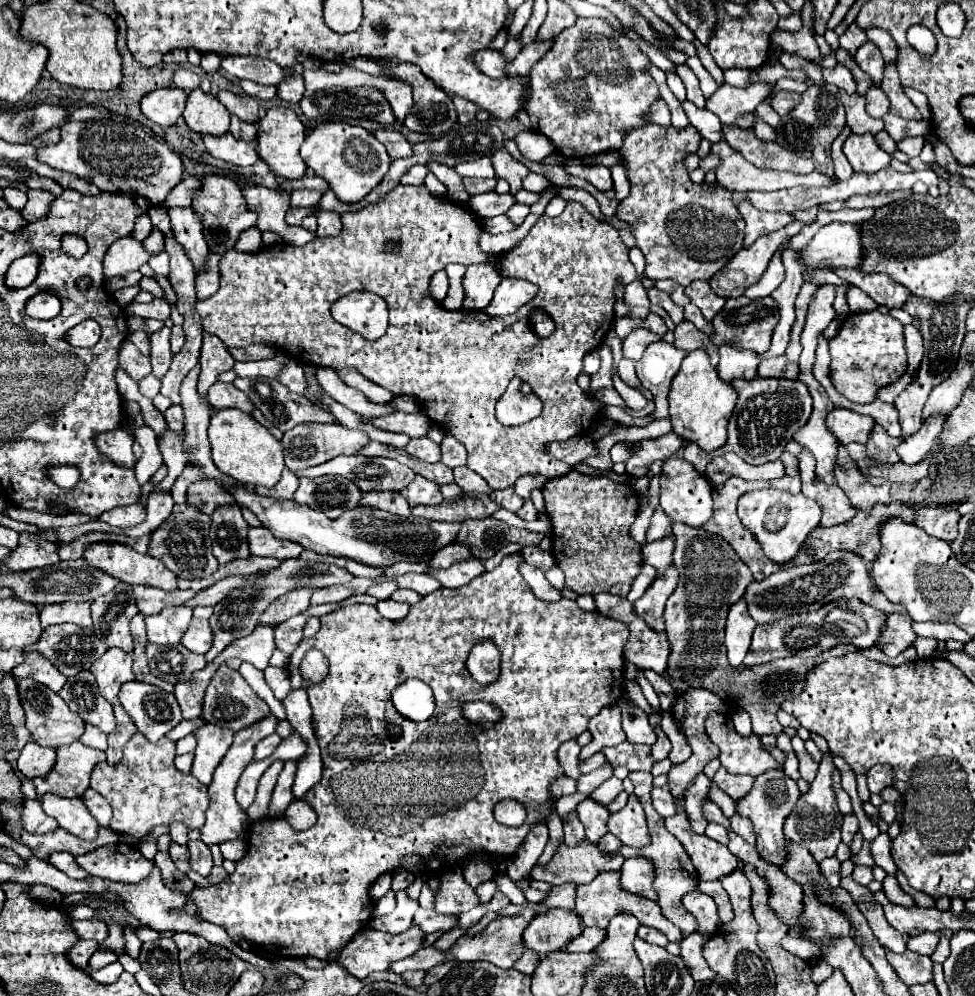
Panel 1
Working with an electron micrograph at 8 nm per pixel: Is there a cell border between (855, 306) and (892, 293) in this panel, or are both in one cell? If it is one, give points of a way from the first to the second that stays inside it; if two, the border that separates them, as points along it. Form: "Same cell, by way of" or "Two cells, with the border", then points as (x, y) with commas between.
Two cells, with the border (851, 285), (857, 286), (860, 290), (866, 292), (872, 300), (875, 300), (880, 305), (880, 308)

